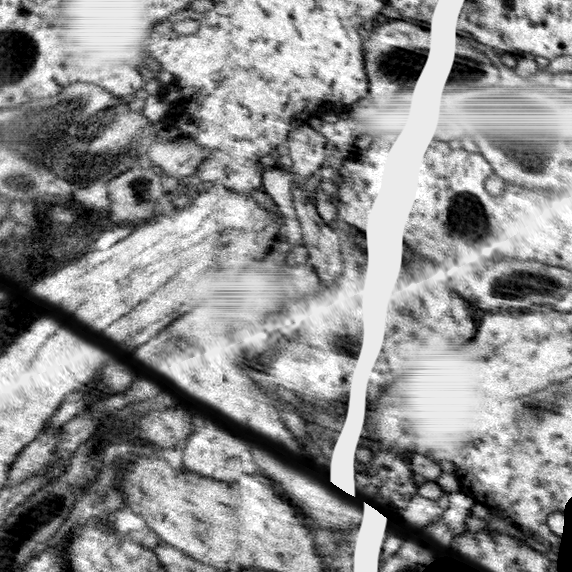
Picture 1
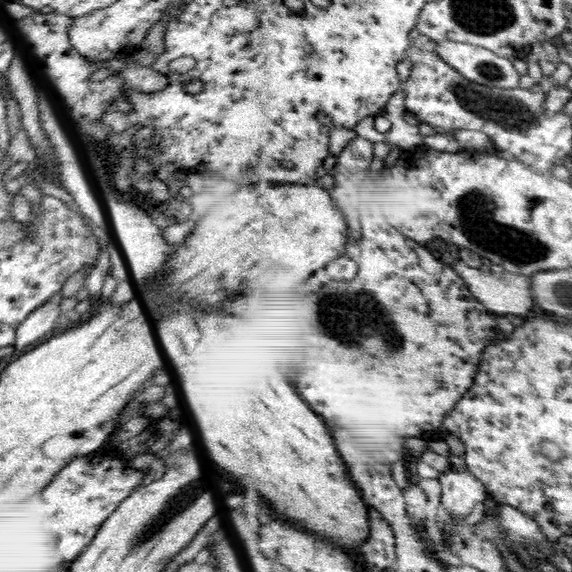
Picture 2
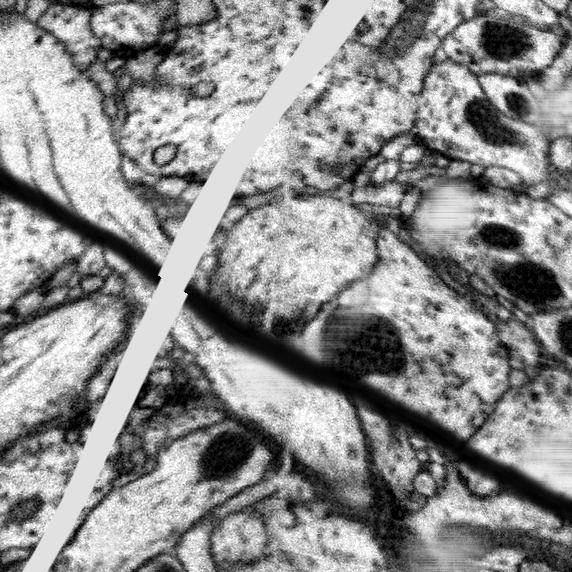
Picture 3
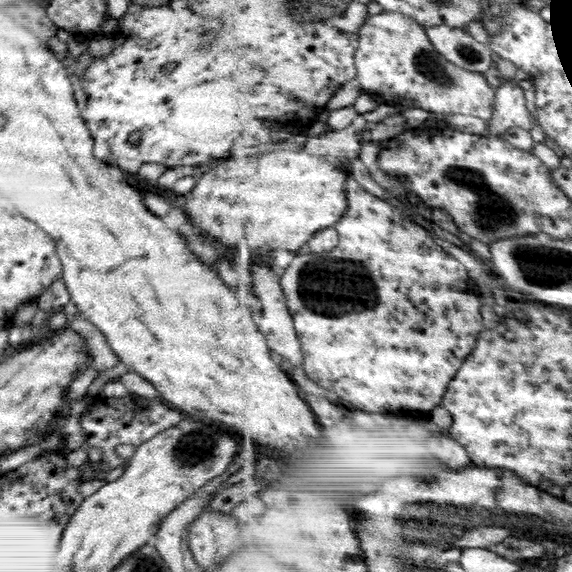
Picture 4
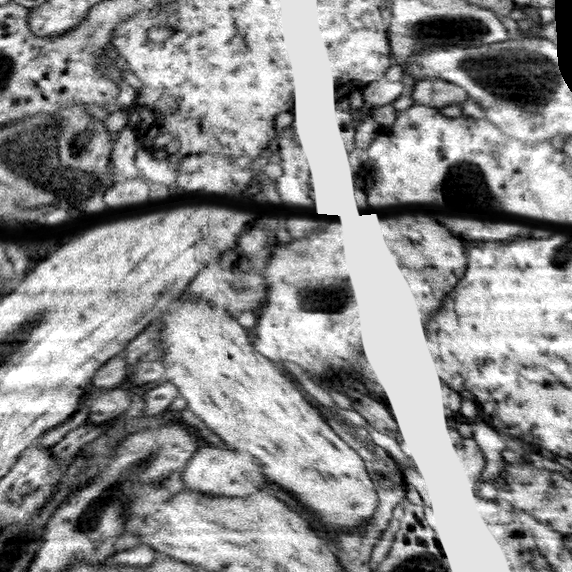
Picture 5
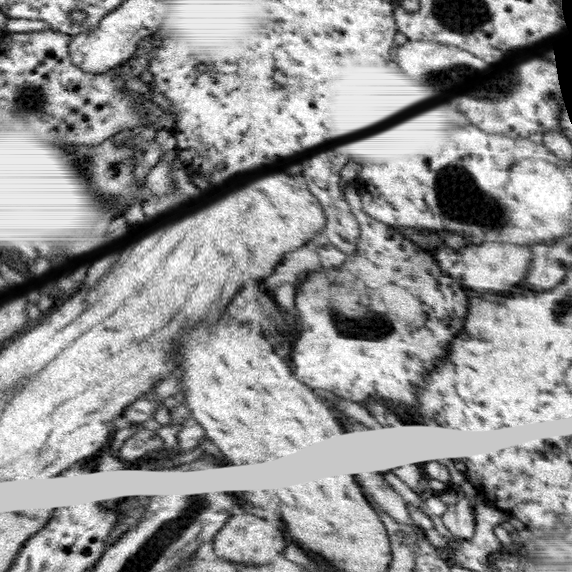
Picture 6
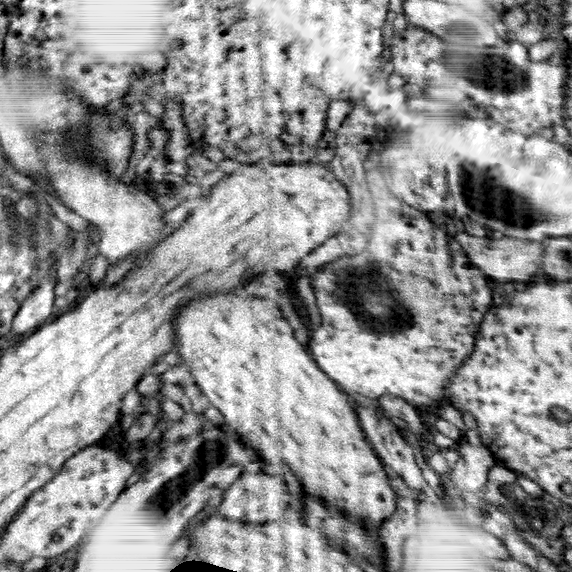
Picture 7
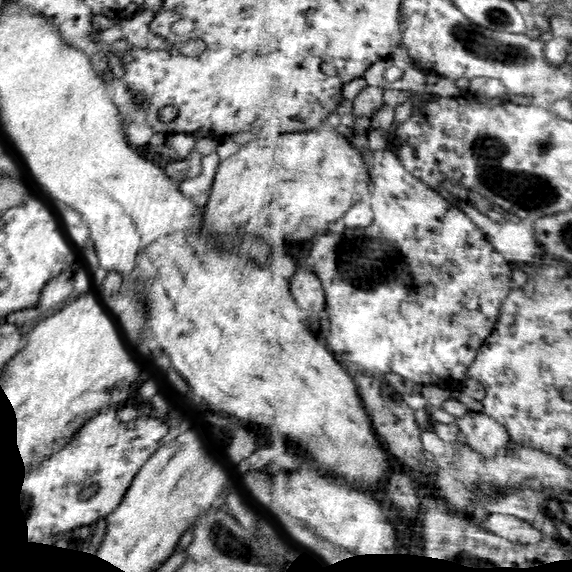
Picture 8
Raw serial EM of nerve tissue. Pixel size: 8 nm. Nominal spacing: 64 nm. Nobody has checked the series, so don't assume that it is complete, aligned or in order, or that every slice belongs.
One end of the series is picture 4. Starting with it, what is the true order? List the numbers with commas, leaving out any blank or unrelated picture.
4, 3, 8, 2, 7, 6, 5, 1

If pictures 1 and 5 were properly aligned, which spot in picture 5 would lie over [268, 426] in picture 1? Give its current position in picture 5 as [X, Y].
[276, 390]

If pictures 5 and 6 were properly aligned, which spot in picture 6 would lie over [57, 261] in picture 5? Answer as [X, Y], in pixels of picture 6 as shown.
[80, 296]

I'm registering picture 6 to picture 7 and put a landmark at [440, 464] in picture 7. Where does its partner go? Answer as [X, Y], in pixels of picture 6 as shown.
[432, 507]

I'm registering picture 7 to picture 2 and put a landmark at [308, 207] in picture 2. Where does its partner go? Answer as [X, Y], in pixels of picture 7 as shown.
[313, 178]

